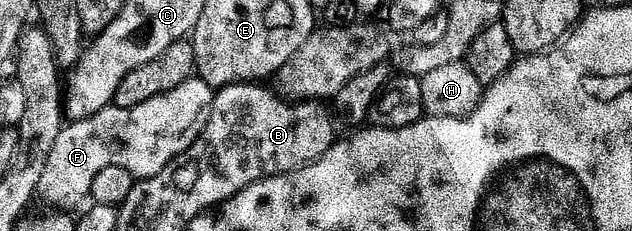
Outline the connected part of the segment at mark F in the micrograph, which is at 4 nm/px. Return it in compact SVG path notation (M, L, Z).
M191 76L176 89L133 105L130 109L111 106L84 121L71 121L61 129L48 154L48 164L44 168L44 174L39 177L37 190L39 201L52 204L54 206L51 207L54 208L72 208L68 206L78 205L91 195L96 176L111 164L128 170L135 180L142 181L156 177L165 170L166 163L179 155L180 157L185 155L204 133L215 95L213 87L198 76Z

